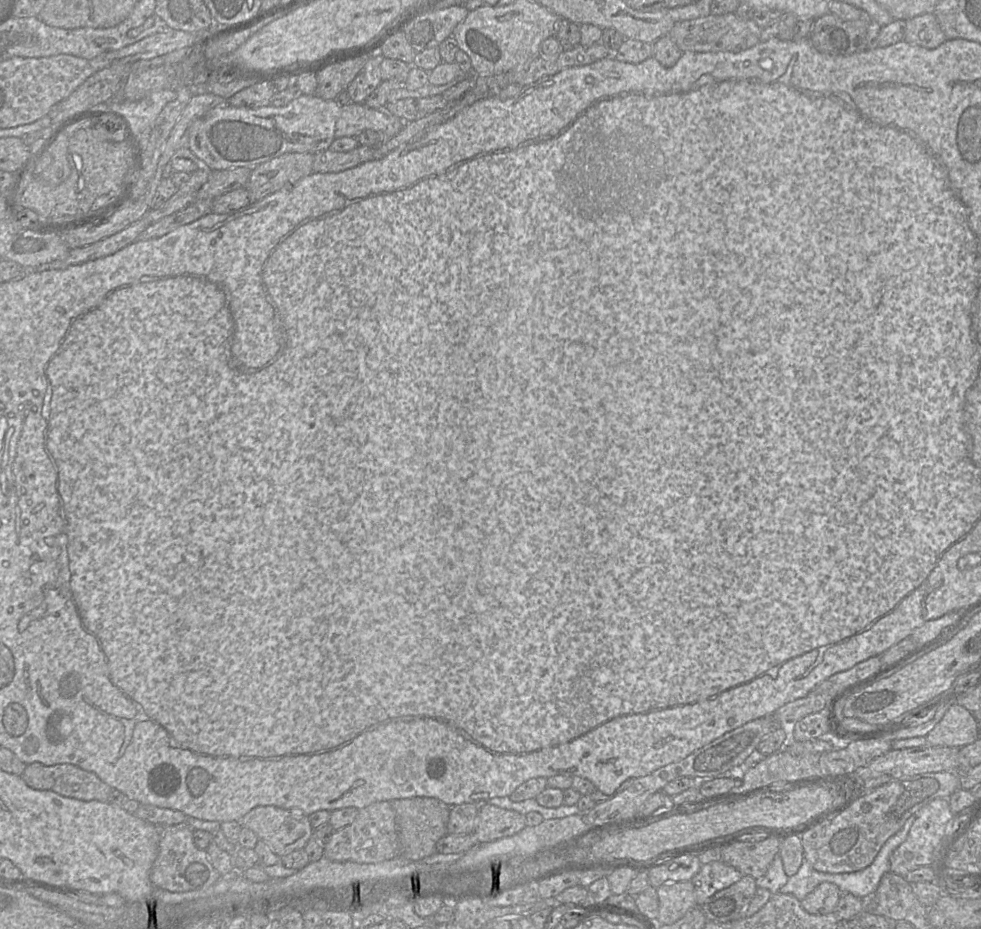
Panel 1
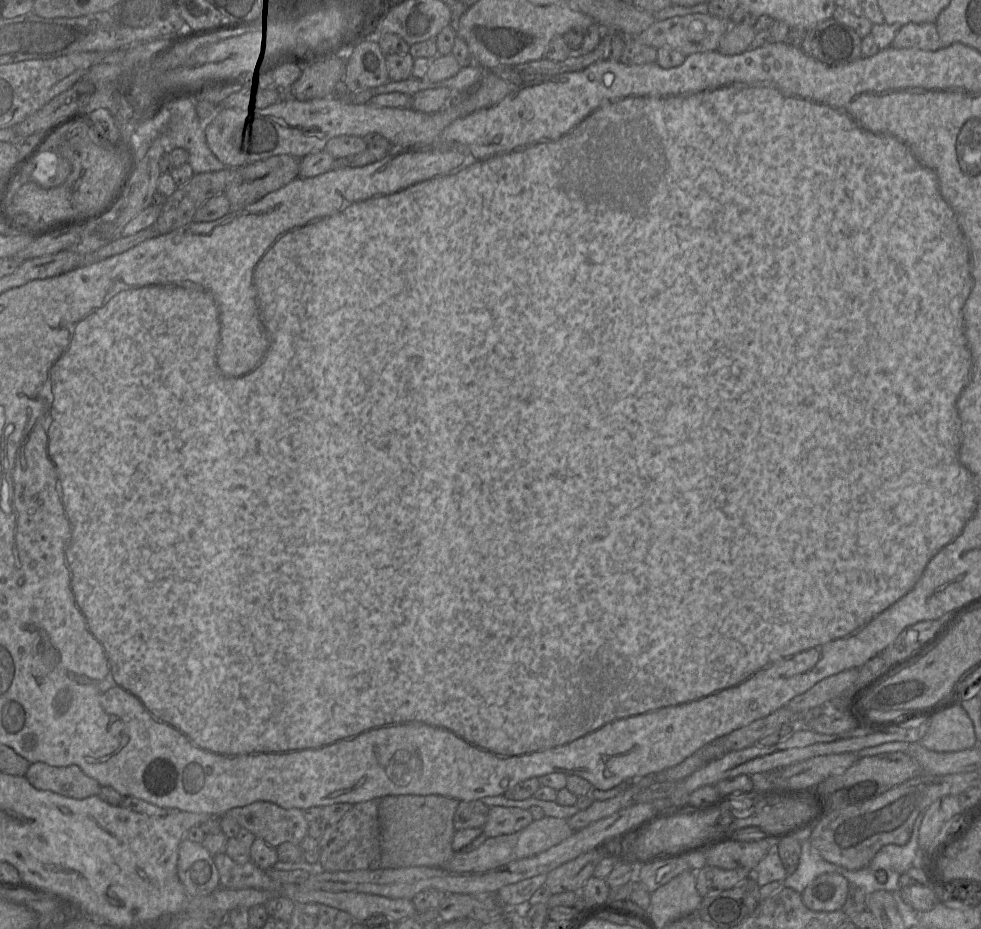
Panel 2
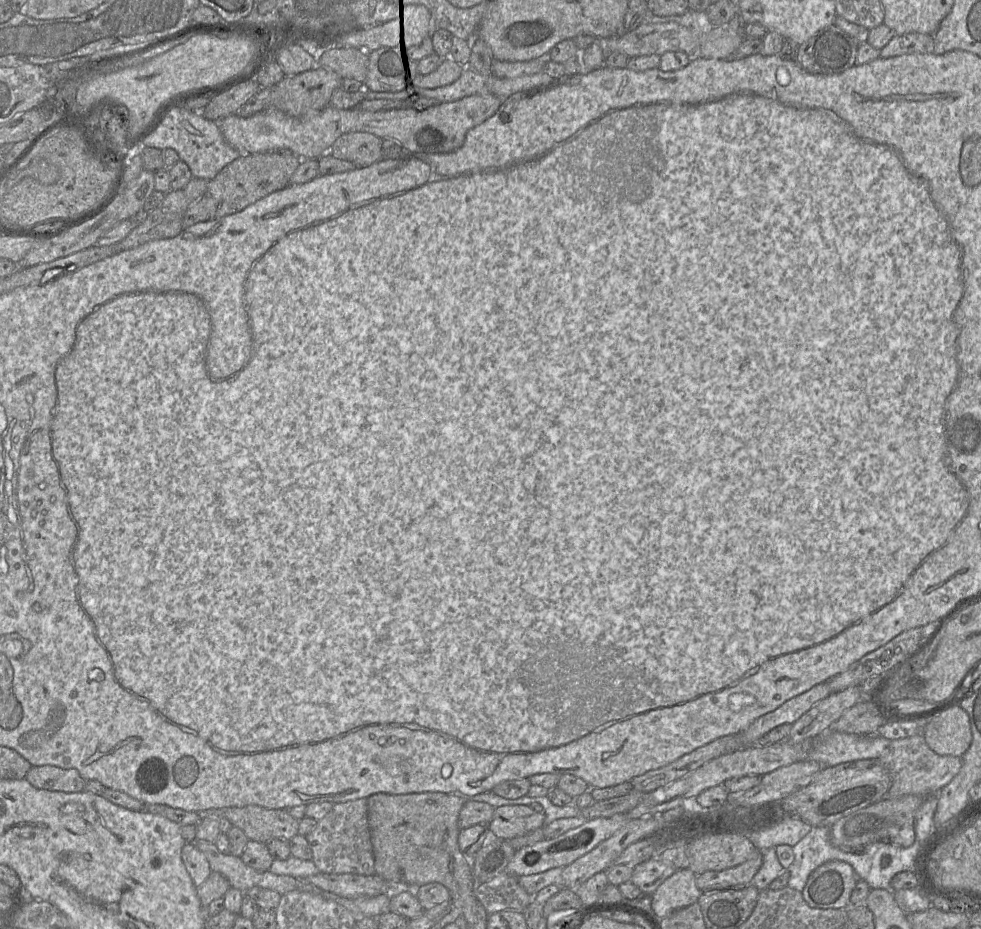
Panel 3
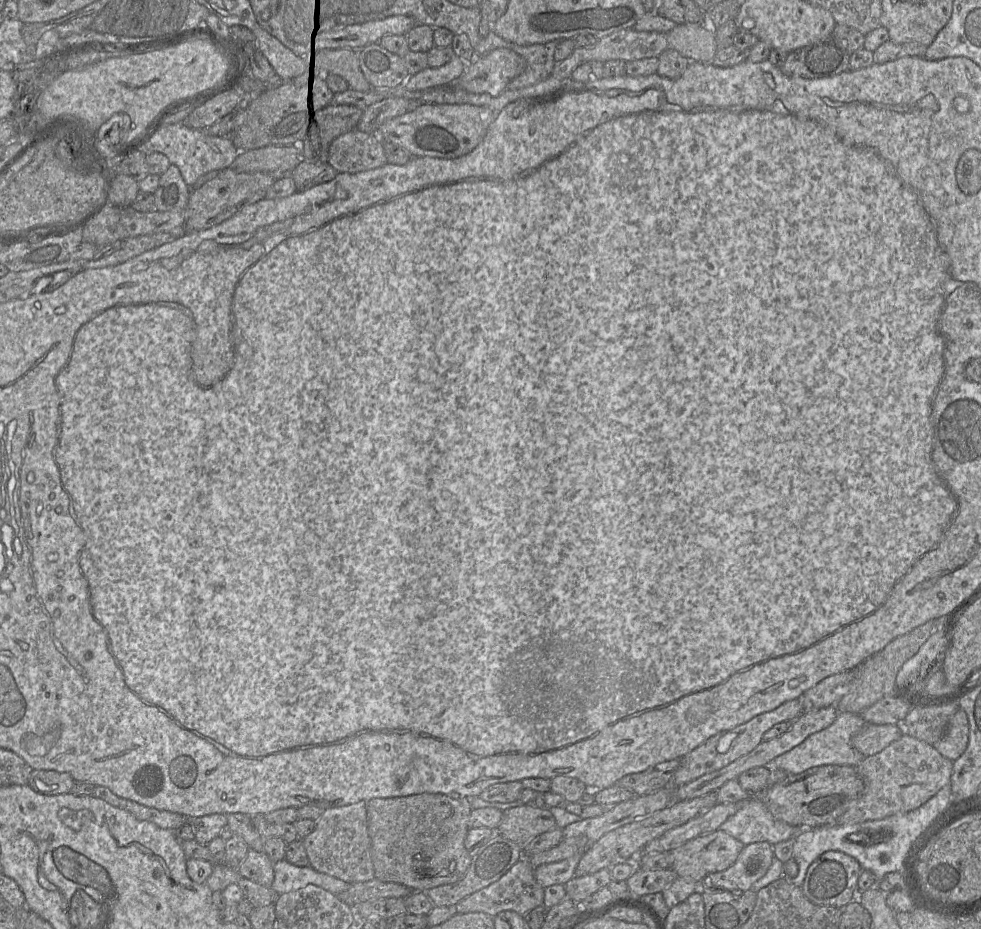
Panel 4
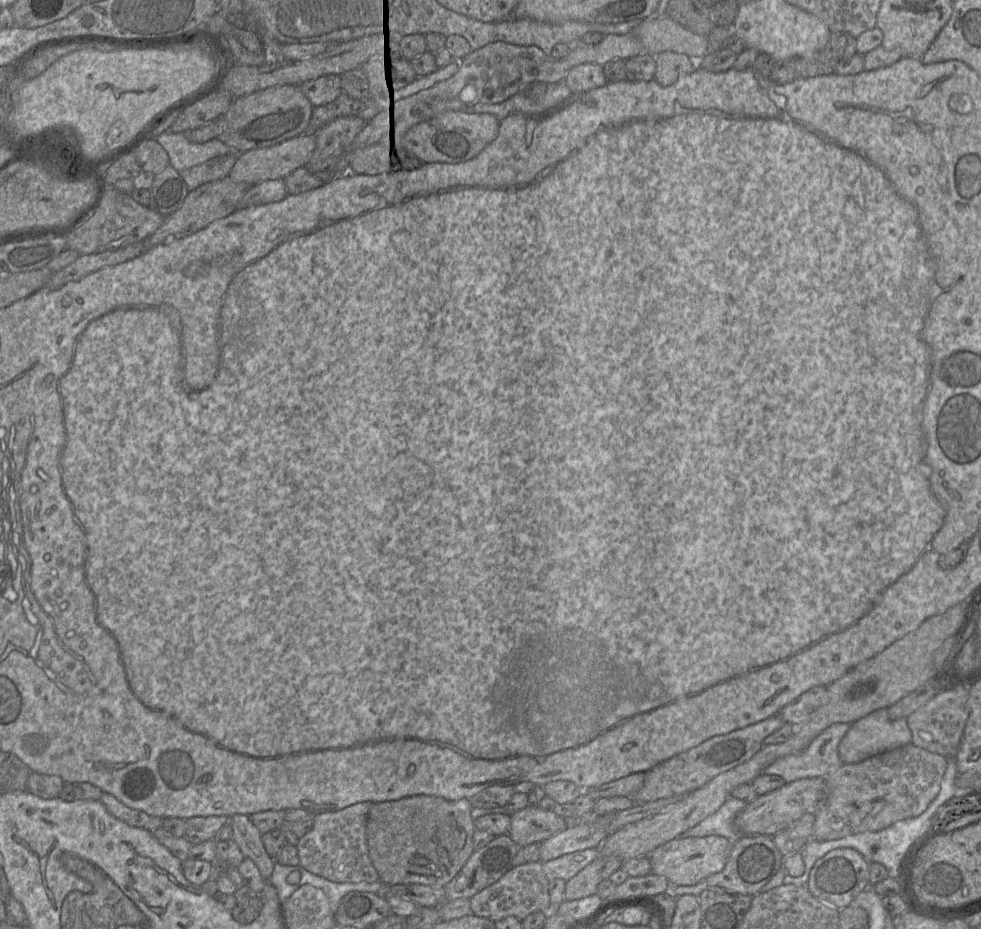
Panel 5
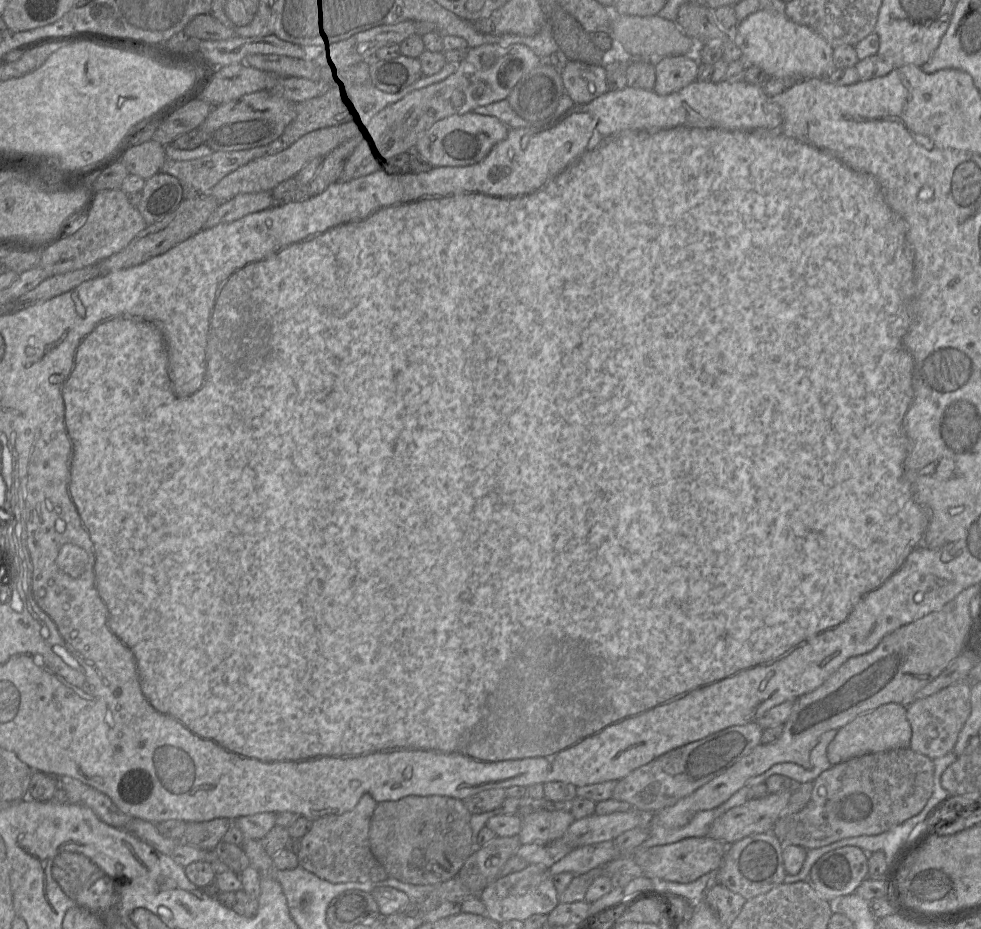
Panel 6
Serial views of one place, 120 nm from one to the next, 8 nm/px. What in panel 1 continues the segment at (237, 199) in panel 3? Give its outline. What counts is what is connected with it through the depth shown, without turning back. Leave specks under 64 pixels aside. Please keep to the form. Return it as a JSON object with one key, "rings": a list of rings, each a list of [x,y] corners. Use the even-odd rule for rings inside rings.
{"rings":[[[285,153],[253,168],[245,186],[251,203],[313,173],[314,154]]]}

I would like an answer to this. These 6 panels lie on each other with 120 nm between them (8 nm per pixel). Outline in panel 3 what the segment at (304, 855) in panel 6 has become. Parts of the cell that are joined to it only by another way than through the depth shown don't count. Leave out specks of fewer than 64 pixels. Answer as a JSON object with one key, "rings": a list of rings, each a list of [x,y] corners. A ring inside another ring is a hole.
{"rings":[[[356,799],[334,804],[331,811],[318,821],[316,827],[305,836],[313,852],[312,861],[320,872],[328,874],[374,875],[374,854],[368,824],[368,801]]]}

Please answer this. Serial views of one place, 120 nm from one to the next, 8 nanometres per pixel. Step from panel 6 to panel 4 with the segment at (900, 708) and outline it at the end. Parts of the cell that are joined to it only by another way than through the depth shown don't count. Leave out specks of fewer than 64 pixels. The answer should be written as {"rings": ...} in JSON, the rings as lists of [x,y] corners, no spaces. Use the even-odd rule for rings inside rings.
{"rings":[[[865,724],[852,737],[851,744],[864,757],[868,757],[879,753],[889,744],[901,738],[904,733],[902,725]]]}

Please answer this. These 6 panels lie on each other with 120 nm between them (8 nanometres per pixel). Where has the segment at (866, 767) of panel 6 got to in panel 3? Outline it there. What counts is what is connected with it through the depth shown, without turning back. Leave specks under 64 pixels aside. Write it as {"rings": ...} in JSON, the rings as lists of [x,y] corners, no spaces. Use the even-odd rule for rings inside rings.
{"rings":[[[923,734],[890,741],[883,755],[878,758],[891,777],[891,786],[885,798],[937,795],[961,769],[961,757],[938,755],[927,745]]]}

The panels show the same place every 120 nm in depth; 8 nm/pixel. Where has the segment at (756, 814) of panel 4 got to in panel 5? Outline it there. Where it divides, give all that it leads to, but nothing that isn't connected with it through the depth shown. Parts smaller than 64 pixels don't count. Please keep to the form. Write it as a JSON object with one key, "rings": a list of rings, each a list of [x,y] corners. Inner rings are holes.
{"rings":[[[729,797],[718,811],[682,833],[678,838],[717,835],[736,841],[743,834],[736,827],[735,818],[746,804],[742,800]]]}

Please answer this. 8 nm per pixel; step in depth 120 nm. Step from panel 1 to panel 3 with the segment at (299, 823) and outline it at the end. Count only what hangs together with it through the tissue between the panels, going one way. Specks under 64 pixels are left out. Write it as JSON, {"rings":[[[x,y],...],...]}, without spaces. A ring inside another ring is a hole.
{"rings":[[[258,805],[222,808],[223,817],[239,827],[249,840],[267,843],[272,839],[290,840],[298,834],[300,820],[285,809]]]}

